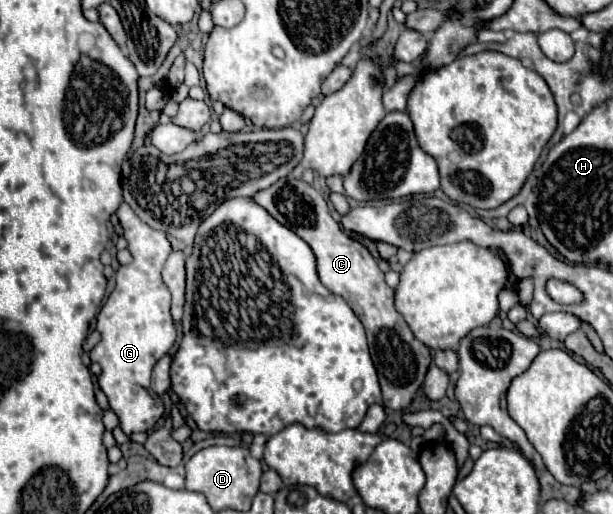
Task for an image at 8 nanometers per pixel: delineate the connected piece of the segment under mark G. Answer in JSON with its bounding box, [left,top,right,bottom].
[90,203,176,435]

